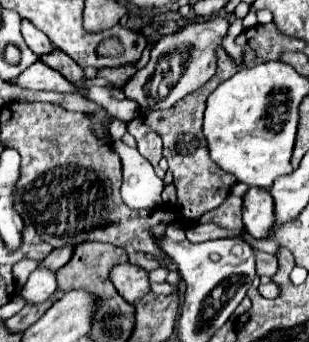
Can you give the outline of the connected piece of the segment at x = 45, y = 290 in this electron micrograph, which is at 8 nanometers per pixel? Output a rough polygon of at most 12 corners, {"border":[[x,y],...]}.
{"border":[[36,268],[20,296],[32,304],[56,292],[56,272]]}

